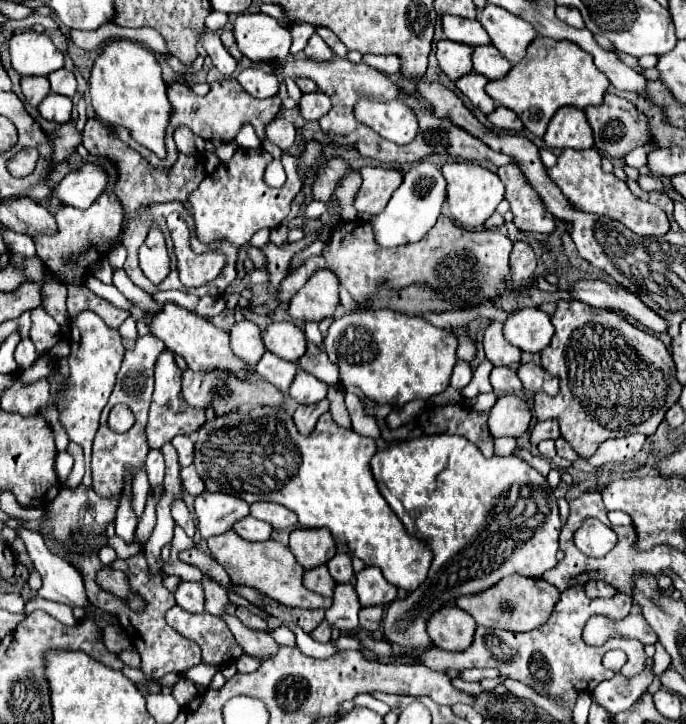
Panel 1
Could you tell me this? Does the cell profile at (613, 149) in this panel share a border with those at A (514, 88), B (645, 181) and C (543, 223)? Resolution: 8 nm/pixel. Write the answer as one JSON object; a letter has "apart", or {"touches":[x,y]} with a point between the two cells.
{"A":{"touches":[594,104]},"B":"apart","C":"apart"}

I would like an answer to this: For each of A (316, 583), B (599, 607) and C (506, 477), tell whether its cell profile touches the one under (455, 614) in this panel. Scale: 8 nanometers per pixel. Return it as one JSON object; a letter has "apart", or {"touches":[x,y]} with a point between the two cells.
{"A":"apart","B":{"touches":[457,650]},"C":{"touches":[429,617]}}

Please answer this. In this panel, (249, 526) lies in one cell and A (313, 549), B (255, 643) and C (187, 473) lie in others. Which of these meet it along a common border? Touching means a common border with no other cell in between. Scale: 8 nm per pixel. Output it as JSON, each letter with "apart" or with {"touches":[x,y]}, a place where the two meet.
{"A":"apart","B":"apart","C":"apart"}

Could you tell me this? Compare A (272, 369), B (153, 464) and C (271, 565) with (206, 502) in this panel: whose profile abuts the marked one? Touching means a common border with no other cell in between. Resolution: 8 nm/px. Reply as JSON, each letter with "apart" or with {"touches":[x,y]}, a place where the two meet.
{"A":"apart","B":"apart","C":{"touches":[219,533]}}

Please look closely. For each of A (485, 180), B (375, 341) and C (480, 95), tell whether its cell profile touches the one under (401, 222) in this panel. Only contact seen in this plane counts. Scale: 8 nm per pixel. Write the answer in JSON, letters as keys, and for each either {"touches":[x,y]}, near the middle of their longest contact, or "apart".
{"A":{"touches":[445,191]},"B":"apart","C":"apart"}

